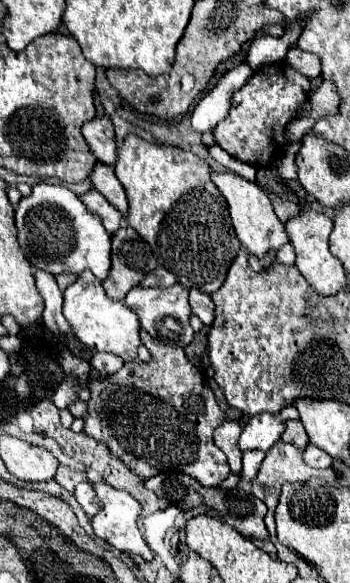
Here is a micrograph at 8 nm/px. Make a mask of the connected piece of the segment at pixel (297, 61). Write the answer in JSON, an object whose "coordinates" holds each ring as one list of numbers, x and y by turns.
{"coordinates":[[291,47,288,50,285,61,294,69,298,69,300,73,304,73,310,79,320,77,320,57,310,55,297,47]]}

